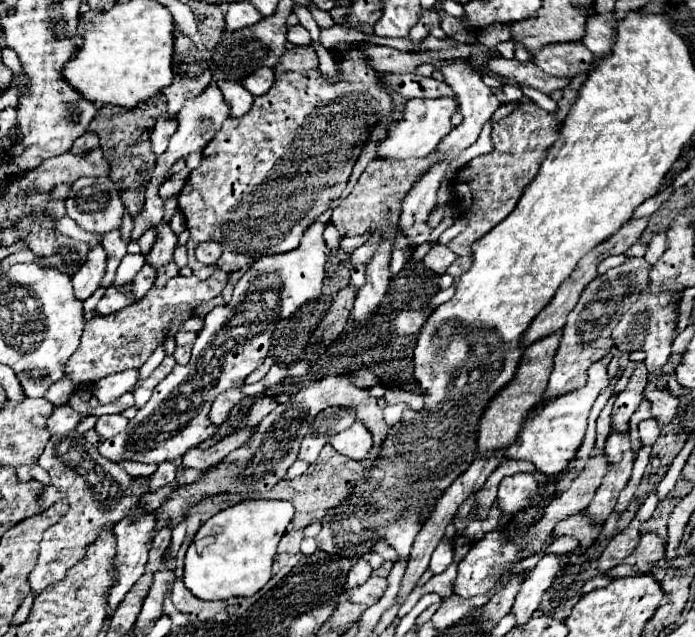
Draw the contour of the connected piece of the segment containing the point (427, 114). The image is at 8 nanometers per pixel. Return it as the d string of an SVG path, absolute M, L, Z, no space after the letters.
M412 98L406 102L402 110L402 118L388 126L386 138L376 142L376 154L382 160L406 160L406 158L424 158L428 156L436 144L452 130L450 116L456 110L456 100L452 98Z

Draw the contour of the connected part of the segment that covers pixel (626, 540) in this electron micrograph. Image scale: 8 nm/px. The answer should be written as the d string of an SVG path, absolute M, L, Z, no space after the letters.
M622 530L620 534L616 534L608 546L604 548L602 556L598 558L598 572L608 572L614 566L618 566L638 544L640 532L638 530Z

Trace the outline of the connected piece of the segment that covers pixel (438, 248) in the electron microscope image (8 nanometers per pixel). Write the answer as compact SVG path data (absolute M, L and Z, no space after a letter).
M434 244L432 250L424 256L423 263L429 270L434 270L436 274L444 274L444 270L456 260L456 254L448 250L446 244Z

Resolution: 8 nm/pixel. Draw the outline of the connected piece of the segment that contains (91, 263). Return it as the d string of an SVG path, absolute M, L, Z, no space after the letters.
M98 244L90 250L86 264L72 276L74 296L80 302L90 298L94 294L94 290L100 286L100 282L104 278L104 272L106 272L106 252Z

